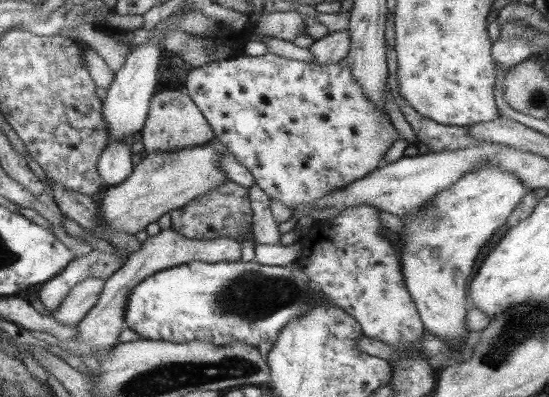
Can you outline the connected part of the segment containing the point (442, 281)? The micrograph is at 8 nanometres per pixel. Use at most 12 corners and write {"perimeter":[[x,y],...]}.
{"perimeter":[[473,170],[393,242],[424,328],[469,358],[467,284],[530,188]]}

